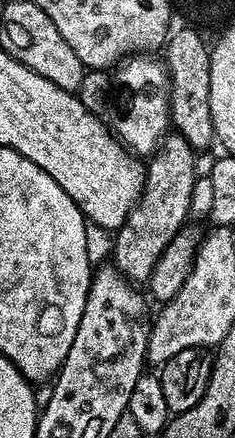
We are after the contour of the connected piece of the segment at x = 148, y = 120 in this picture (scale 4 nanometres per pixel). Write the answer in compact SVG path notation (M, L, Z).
M130 55L112 70L111 85L117 88L108 106L107 124L114 137L138 158L148 158L170 132L169 74L164 64L153 55Z

